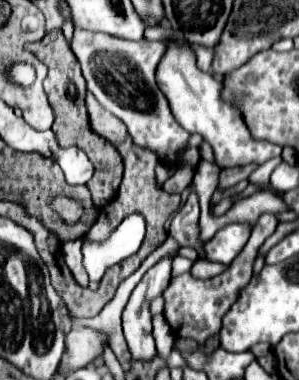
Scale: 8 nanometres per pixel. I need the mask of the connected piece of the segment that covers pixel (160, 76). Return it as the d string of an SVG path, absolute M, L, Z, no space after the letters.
M174 40L166 44L164 58L156 68L156 82L162 94L166 96L172 114L180 122L180 126L190 134L200 134L212 146L214 164L220 166L222 170L246 164L264 164L266 160L282 154L282 148L272 142L252 140L248 126L240 118L240 112L234 106L222 102L220 98L222 84L216 82L212 74L198 70L194 48L184 40Z

